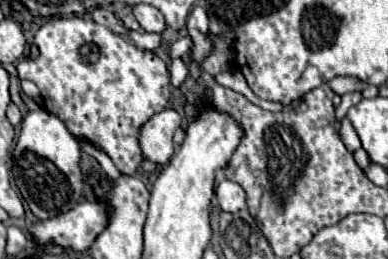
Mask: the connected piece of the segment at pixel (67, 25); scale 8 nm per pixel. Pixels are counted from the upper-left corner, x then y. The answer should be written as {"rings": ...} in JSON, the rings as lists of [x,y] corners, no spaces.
{"rings":[[[54,18],[48,20],[34,36],[38,46],[36,58],[24,58],[18,62],[20,80],[32,80],[42,94],[44,108],[58,116],[74,138],[82,142],[92,142],[96,148],[104,150],[122,174],[134,174],[142,162],[142,150],[138,146],[140,128],[158,112],[168,106],[170,100],[170,74],[162,58],[150,50],[142,50],[132,42],[124,40],[120,34],[84,18]]]}

